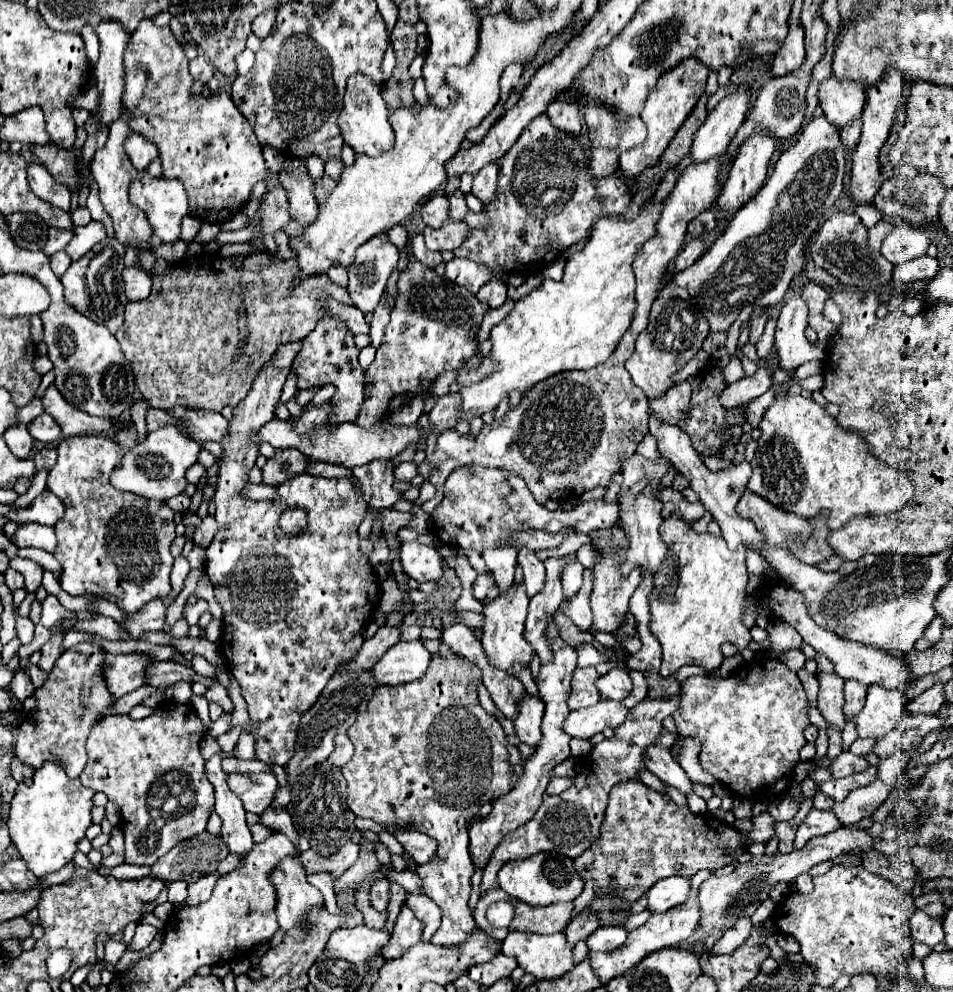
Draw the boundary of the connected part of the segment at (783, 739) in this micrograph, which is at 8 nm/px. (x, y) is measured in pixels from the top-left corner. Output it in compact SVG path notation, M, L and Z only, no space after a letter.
M771 658L745 674L733 674L729 678L705 678L691 676L681 684L679 708L673 712L673 720L679 736L697 736L701 740L699 764L705 772L727 784L739 798L773 800L791 784L793 768L799 762L799 750L807 744L803 728L809 724L807 694L797 678L781 660Z

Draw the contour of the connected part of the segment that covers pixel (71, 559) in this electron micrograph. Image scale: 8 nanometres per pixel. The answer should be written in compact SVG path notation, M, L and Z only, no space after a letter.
M75 436L71 440L63 440L59 442L59 458L49 472L47 488L65 504L65 516L61 518L61 522L55 524L59 544L53 552L63 568L61 588L71 596L103 596L127 614L133 614L141 610L149 600L155 600L157 596L167 596L171 592L169 574L173 568L173 556L169 552L169 546L175 538L175 522L173 510L165 502L143 500L141 496L115 490L109 484L113 466L117 466L123 456L125 452L111 438Z

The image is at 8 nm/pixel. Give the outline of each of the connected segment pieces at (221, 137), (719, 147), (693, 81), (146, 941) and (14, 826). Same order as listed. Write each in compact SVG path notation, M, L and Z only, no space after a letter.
M141 20L125 50L125 92L121 104L133 112L129 126L133 132L143 134L159 148L159 156L163 160L163 176L183 182L189 196L189 214L205 222L221 224L241 210L253 186L259 180L267 180L269 172L261 154L261 146L253 140L253 128L249 128L249 122L245 116L241 116L231 96L225 90L211 92L207 98L201 94L191 96L191 84L193 78L187 70L185 52L177 38L171 34L169 26L161 28L151 20Z
M739 84L737 90L725 96L715 110L707 116L705 124L697 130L691 154L695 162L705 162L709 158L719 158L727 152L729 140L735 136L737 128L743 124L749 110L749 86Z
M687 58L679 66L675 66L673 70L669 70L667 74L663 74L659 78L659 82L651 90L651 94L645 102L645 108L641 112L641 120L647 124L647 138L641 146L631 148L621 156L621 174L623 176L637 176L645 168L651 168L653 164L657 164L663 150L675 136L675 132L683 126L685 118L691 114L697 100L703 96L707 74L709 74L709 68L705 68L705 64L701 64L697 58Z
M139 924L137 932L135 932L133 940L131 940L131 950L143 950L143 948L147 948L153 942L155 934L157 934L157 930L153 926Z
M47 762L41 770L37 770L31 786L19 784L11 800L7 826L11 832L11 842L37 878L57 872L73 860L77 842L85 838L85 830L91 826L93 794L95 792L85 788L79 778L71 780L65 776L63 768L55 762Z

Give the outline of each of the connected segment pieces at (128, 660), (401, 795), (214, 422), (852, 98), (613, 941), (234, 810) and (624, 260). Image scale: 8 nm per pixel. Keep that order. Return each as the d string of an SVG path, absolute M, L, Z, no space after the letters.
M105 654L105 684L113 696L129 694L143 686L145 668L153 662L149 654Z
M441 644L441 656L433 656L433 660L431 660L431 664L429 664L429 670L427 670L421 678L417 678L417 680L413 680L413 682L409 682L409 684L401 684L401 686L397 686L397 688L393 688L393 686L377 688L375 698L369 702L367 710L365 710L361 716L357 716L355 724L347 730L347 736L351 738L351 742L353 742L353 746L355 746L355 754L353 754L353 758L345 764L343 776L345 776L345 780L347 780L347 794L349 794L349 796L347 796L347 804L349 804L349 808L355 812L355 816L371 818L371 820L375 820L375 822L387 826L389 832L393 832L394 827L396 829L408 827L412 830L419 830L419 832L423 832L423 834L435 838L437 844L439 844L439 846L437 846L437 856L433 856L433 860L429 860L429 864L421 864L421 866L417 868L417 874L419 874L419 878L423 880L423 890L425 890L425 894L427 894L429 898L433 898L433 902L441 908L441 914L443 914L441 926L439 926L439 930L437 930L437 932L433 934L433 938L431 938L431 942L433 942L433 944L439 944L439 946L457 946L457 944L465 942L467 934L471 934L473 928L477 926L475 920L473 920L473 916L469 914L469 908L467 908L467 896L469 896L469 892L471 892L471 876L473 876L473 872L475 872L473 862L471 862L471 856L469 856L469 852L467 852L467 844L469 844L467 826L469 826L469 822L479 814L481 804L491 802L491 798L497 800L499 796L505 796L505 794L511 790L511 772L513 772L513 770L511 770L511 764L509 764L507 736L505 736L503 728L499 726L499 722L497 722L491 714L487 714L487 712L481 708L481 704L479 704L479 700L477 700L477 686L479 686L479 684L481 684L481 670L479 670L475 664L471 664L469 660L465 660L465 658L463 658L463 660L455 658L455 656L451 654L449 646Z
M177 406L169 408L167 414L177 420L175 426L181 428L181 432L189 436L189 440L200 446L205 442L221 443L223 437L229 434L229 422L219 412L213 410L191 410Z
M831 76L819 84L819 104L825 118L837 128L843 128L863 112L865 88L851 80L837 80Z
M605 926L605 928L597 928L587 942L591 952L611 952L619 946L623 946L627 940L627 932L619 926Z
M215 754L205 764L205 772L207 772L209 782L215 788L215 812L223 820L221 840L225 840L231 854L245 858L253 848L253 840L251 840L251 832L245 822L243 804L229 790L227 774L221 770L221 754Z
M643 202L635 220L597 220L585 248L569 258L563 280L543 280L539 288L515 304L503 322L493 326L491 358L497 362L497 370L475 386L461 388L457 382L451 384L451 392L459 392L463 398L461 420L469 422L493 410L513 388L525 392L547 376L565 370L589 370L611 356L633 322L635 276L631 264L645 240L657 234L661 204Z

